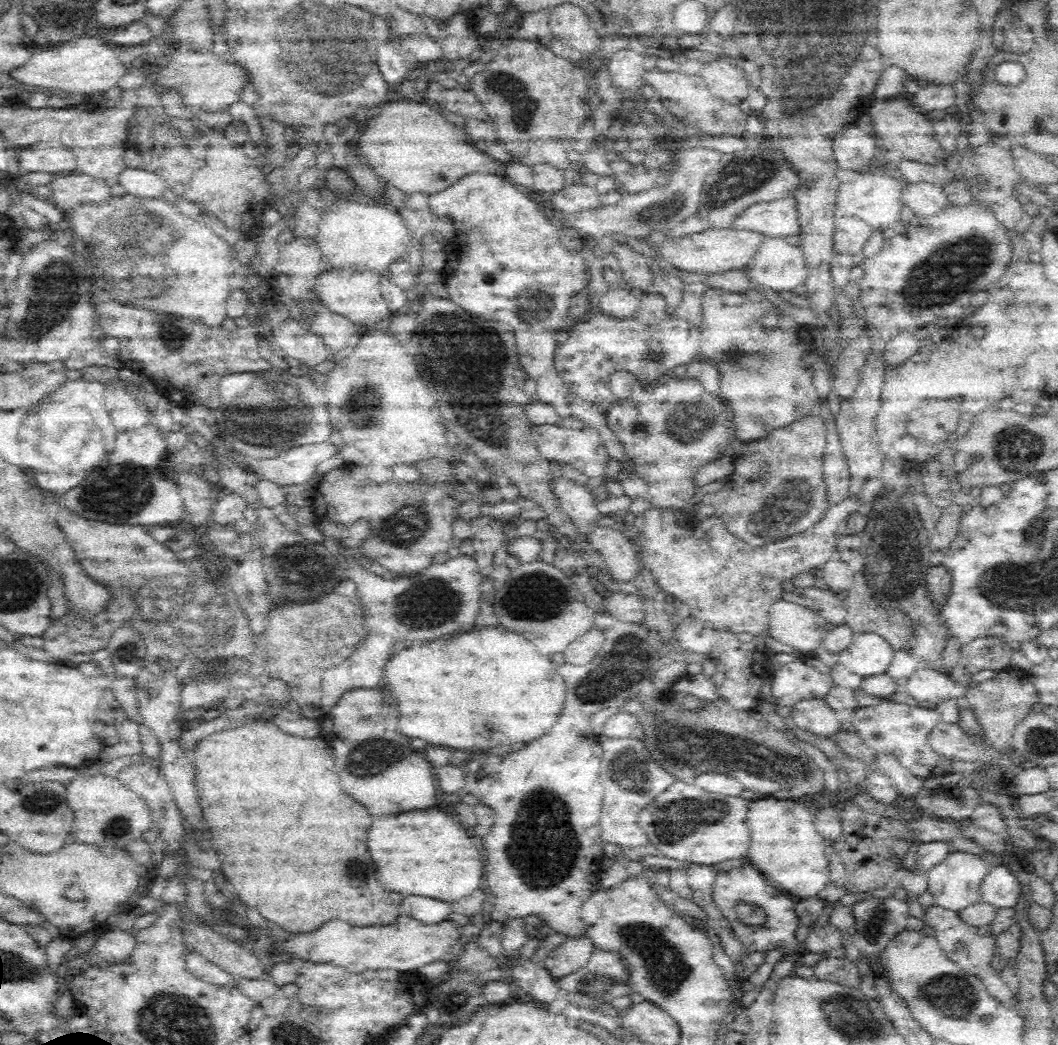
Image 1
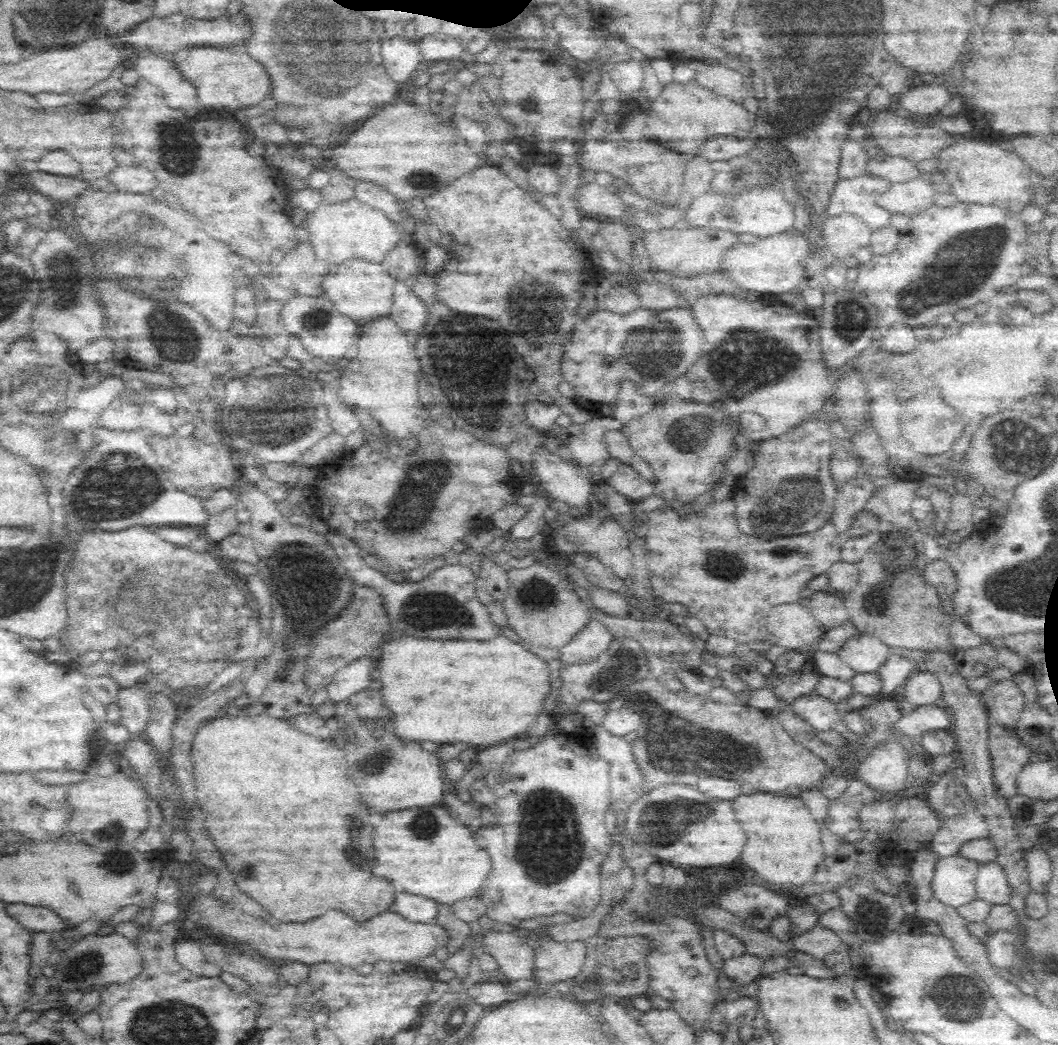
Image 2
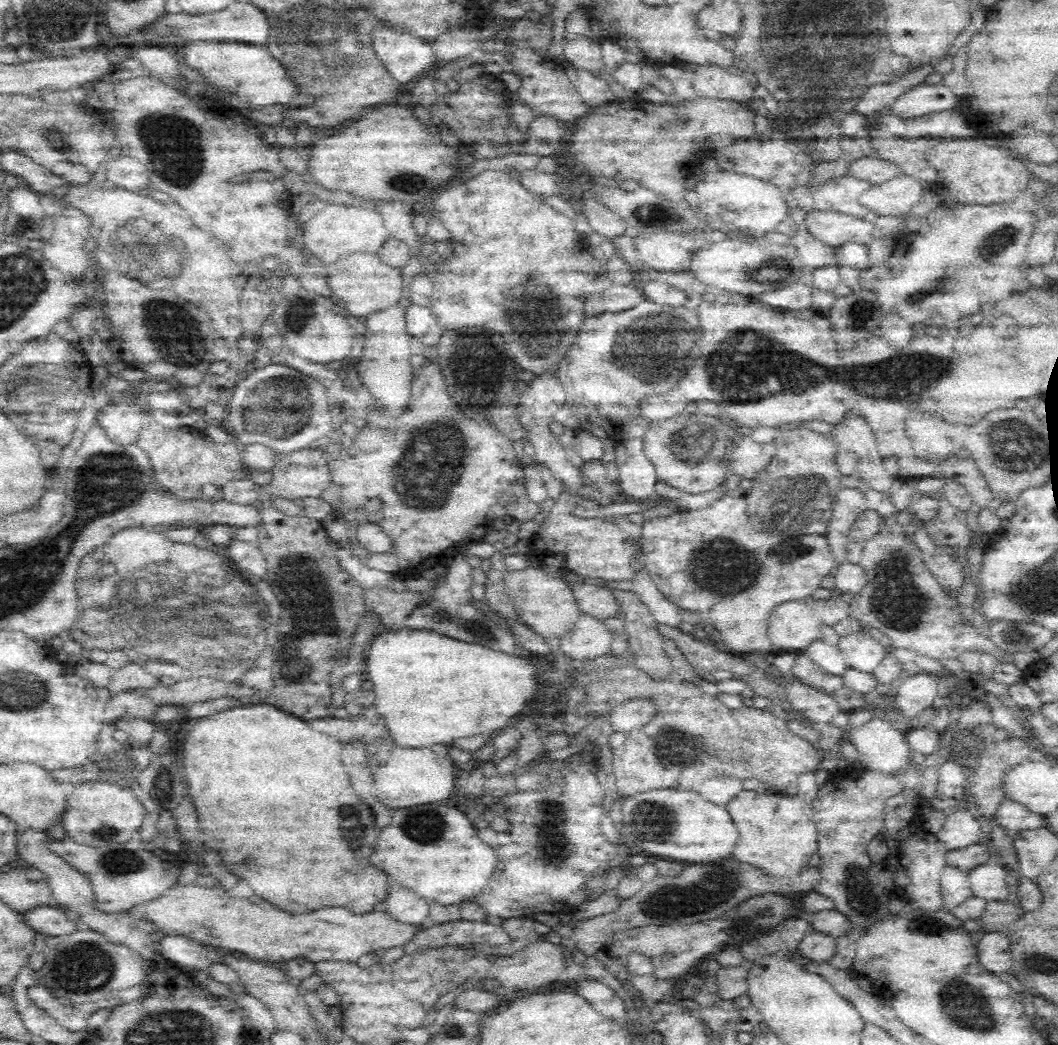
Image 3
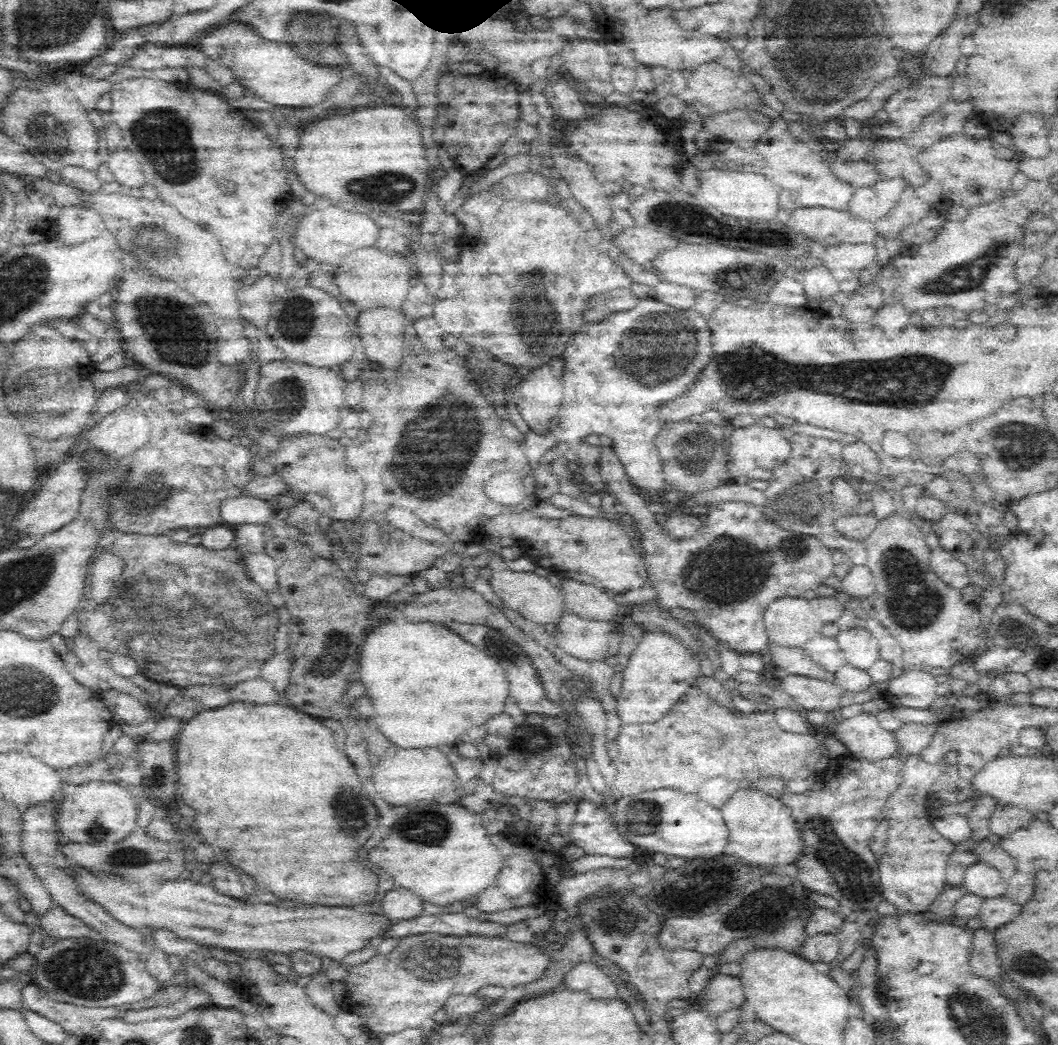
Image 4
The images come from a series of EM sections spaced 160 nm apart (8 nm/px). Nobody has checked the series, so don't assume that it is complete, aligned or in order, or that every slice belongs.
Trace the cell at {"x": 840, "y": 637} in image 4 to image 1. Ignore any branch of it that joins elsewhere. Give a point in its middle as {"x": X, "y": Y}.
{"x": 868, "y": 655}

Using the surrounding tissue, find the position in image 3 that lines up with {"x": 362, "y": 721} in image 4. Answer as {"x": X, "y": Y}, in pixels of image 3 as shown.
{"x": 362, "y": 721}

